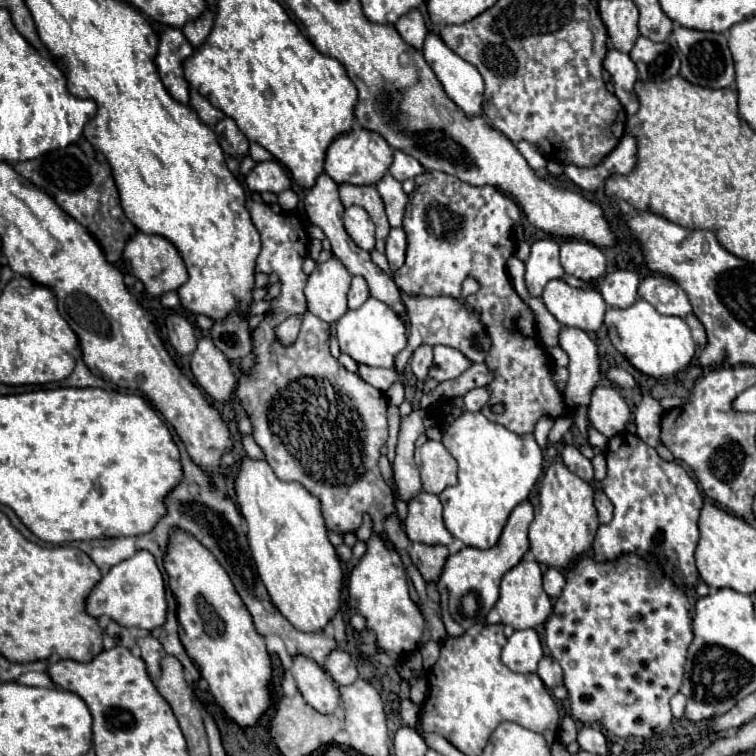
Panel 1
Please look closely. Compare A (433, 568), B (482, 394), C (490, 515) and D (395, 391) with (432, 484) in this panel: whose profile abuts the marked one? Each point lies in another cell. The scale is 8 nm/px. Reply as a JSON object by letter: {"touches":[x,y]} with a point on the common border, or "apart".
{"A":"apart","B":"apart","C":{"touches":[457,467]},"D":"apart"}

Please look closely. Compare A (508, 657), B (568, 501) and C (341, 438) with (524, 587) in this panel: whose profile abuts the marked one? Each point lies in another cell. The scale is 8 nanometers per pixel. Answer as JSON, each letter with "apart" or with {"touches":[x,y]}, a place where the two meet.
{"A":{"touches":[526,628]},"B":{"touches":[535,560]},"C":"apart"}

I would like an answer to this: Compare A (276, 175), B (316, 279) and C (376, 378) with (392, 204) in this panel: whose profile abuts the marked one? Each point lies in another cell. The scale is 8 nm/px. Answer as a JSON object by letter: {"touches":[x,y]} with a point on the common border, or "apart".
{"A":"apart","B":"apart","C":"apart"}

